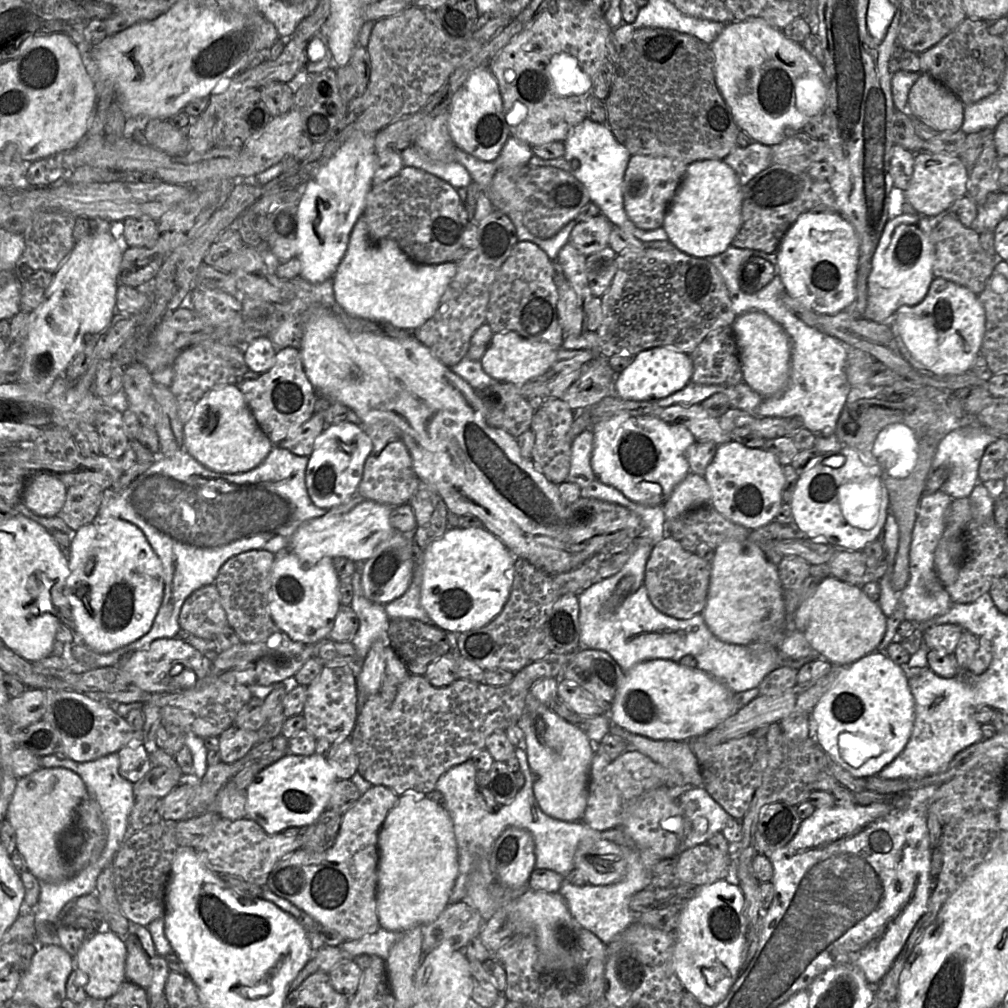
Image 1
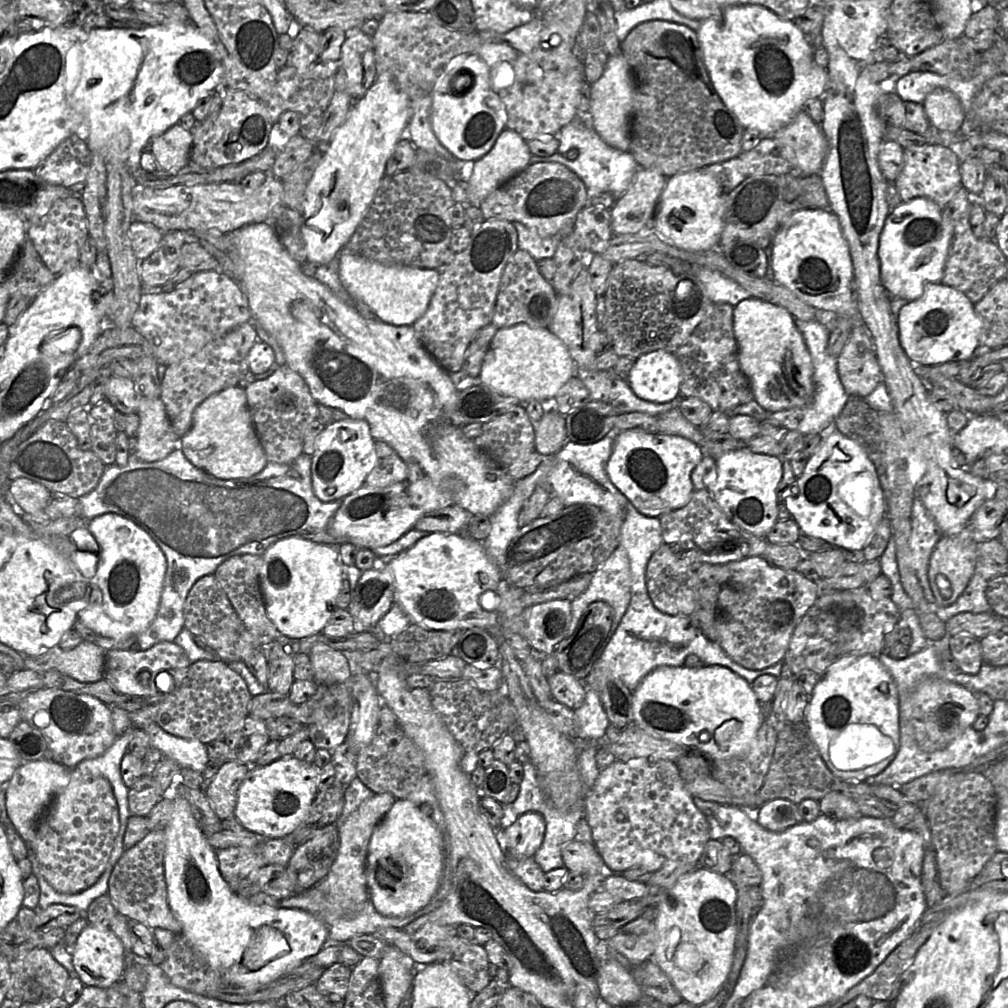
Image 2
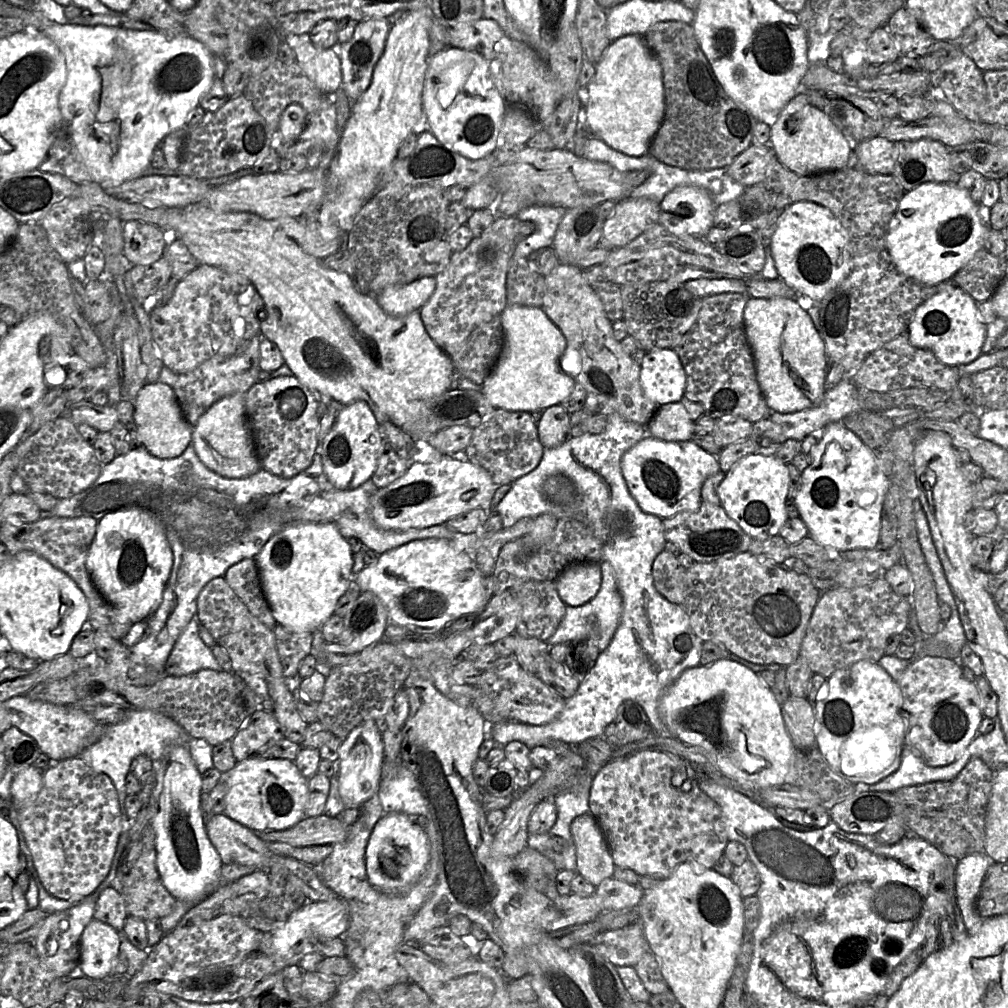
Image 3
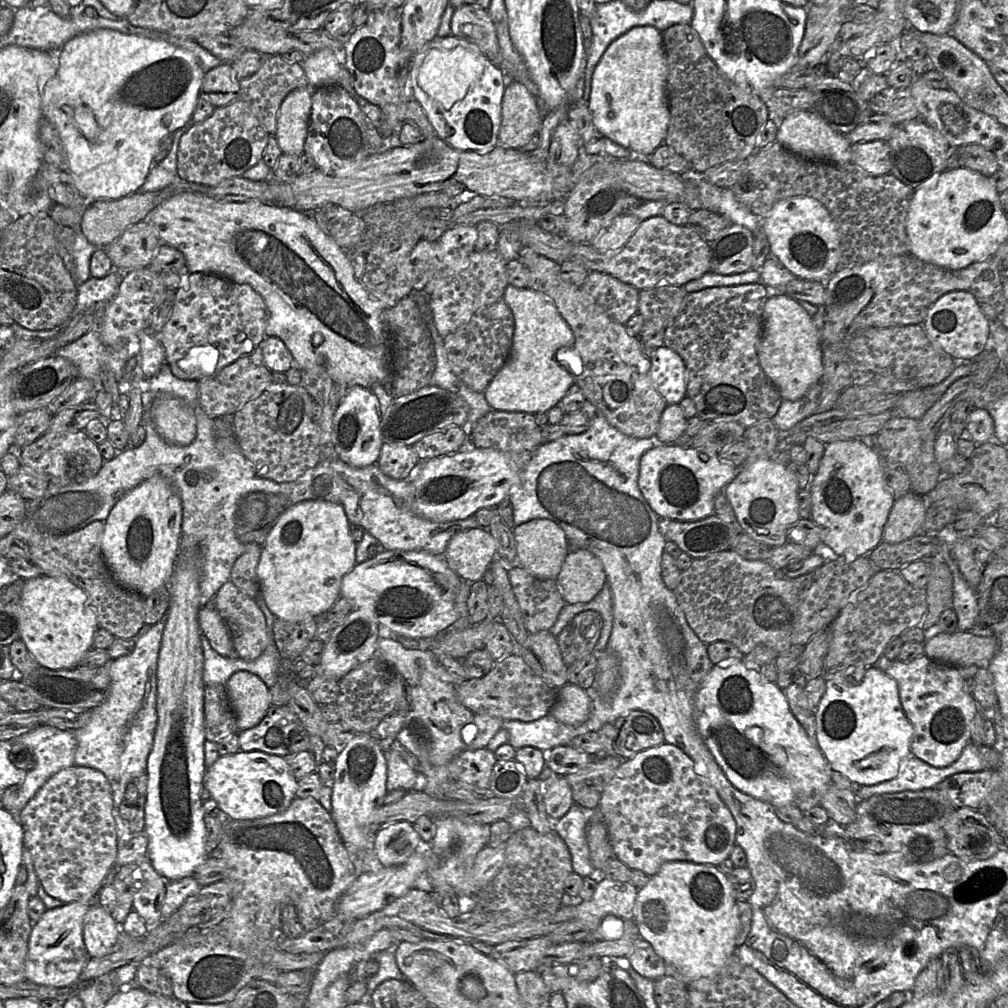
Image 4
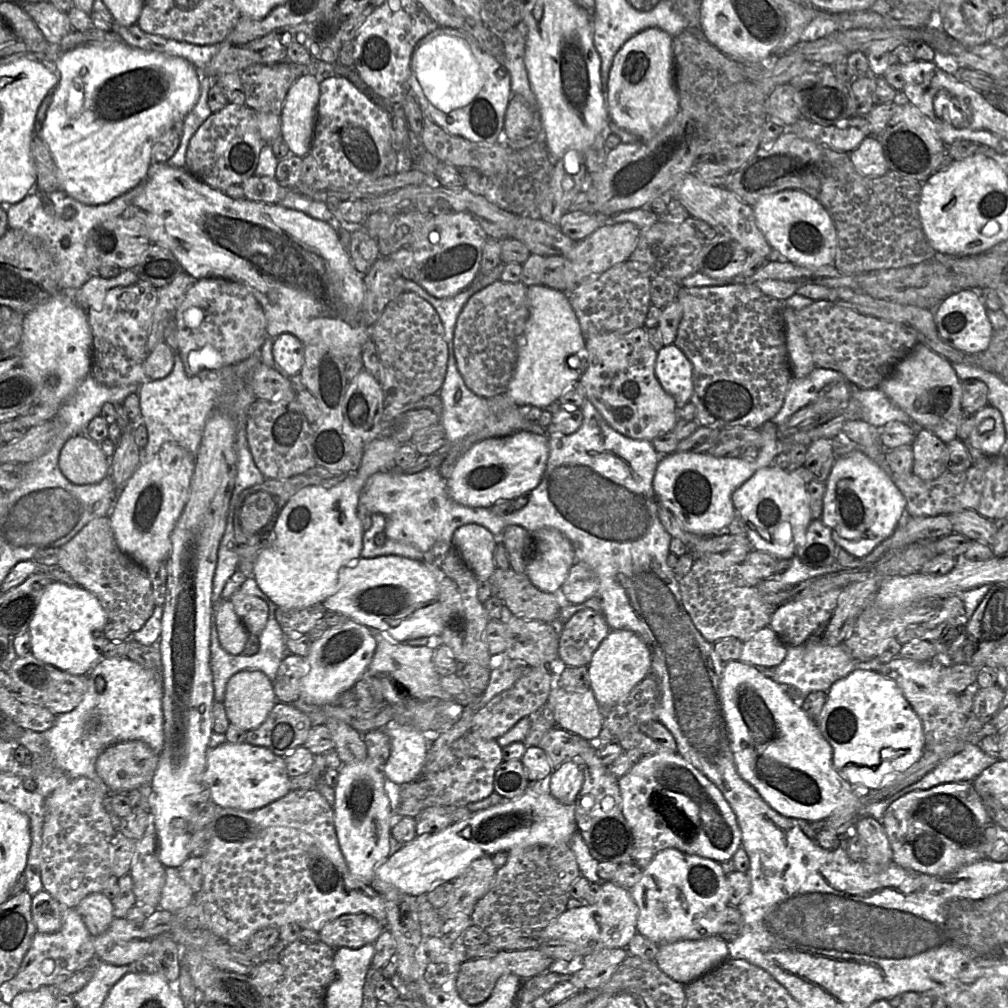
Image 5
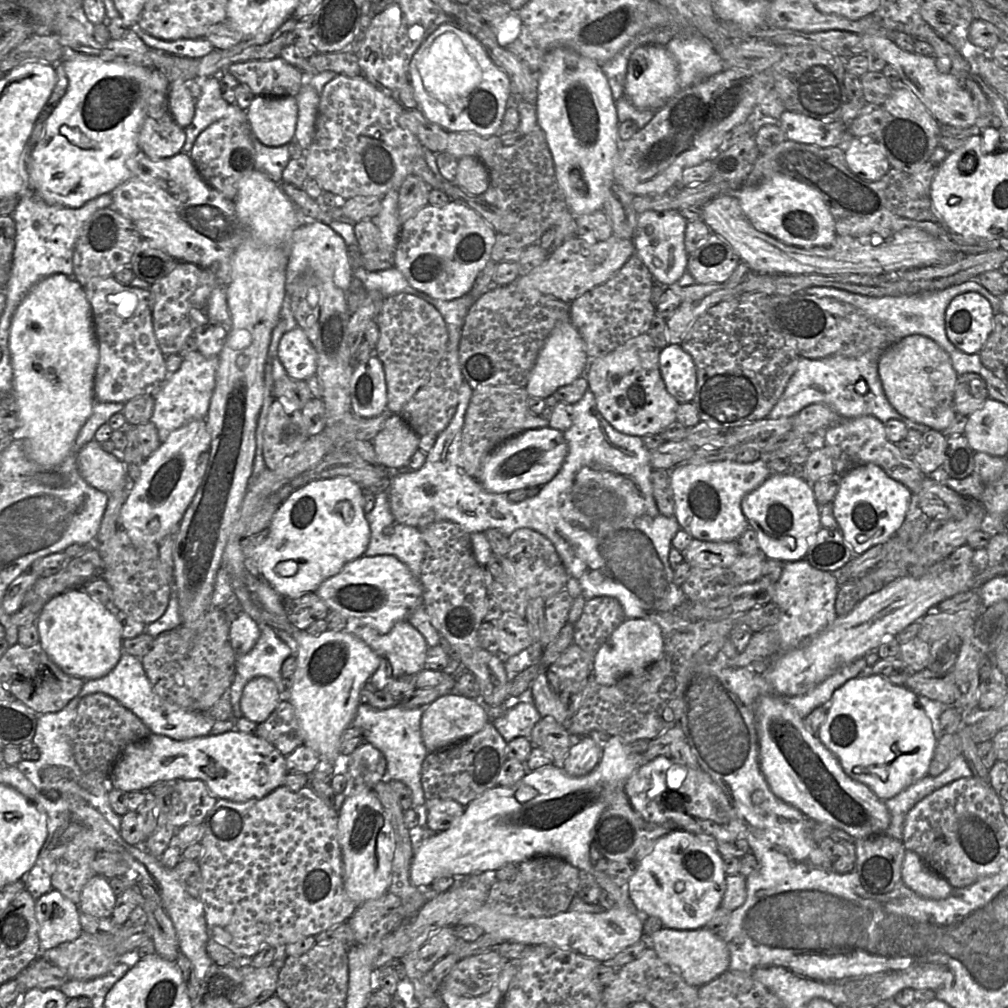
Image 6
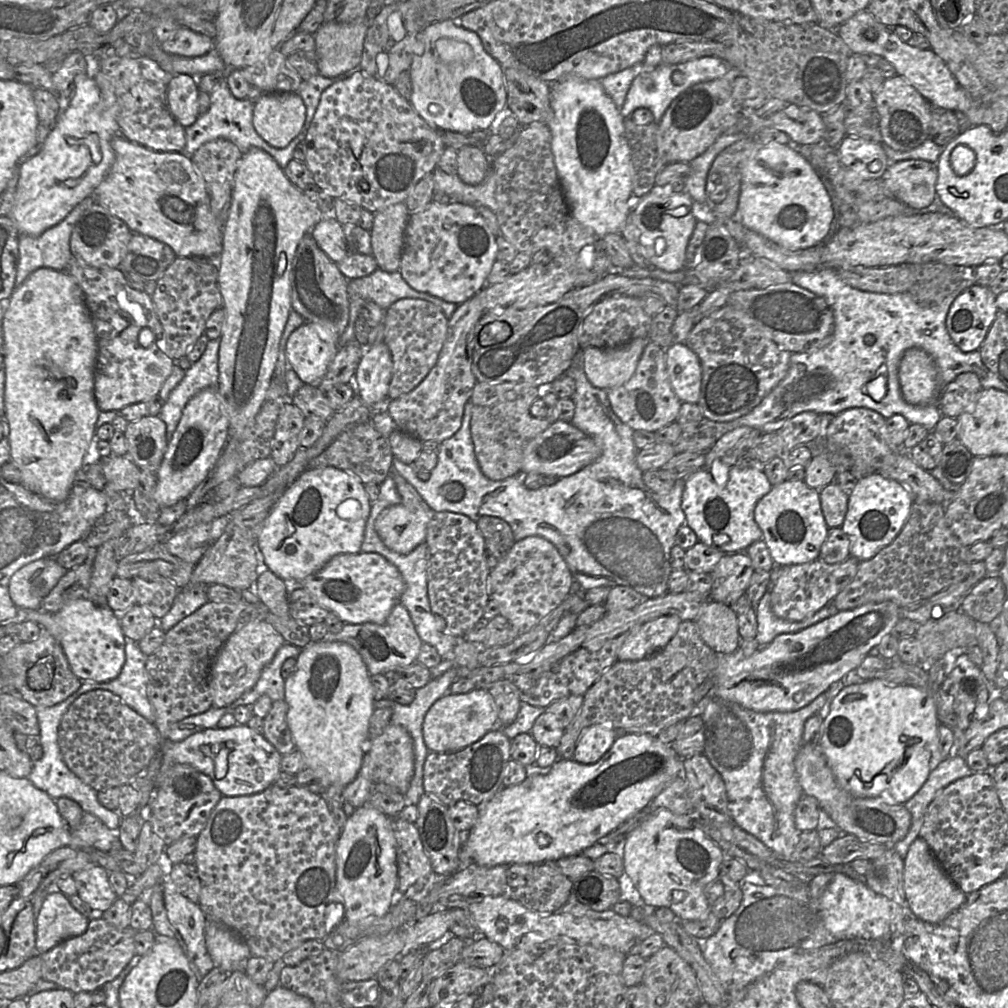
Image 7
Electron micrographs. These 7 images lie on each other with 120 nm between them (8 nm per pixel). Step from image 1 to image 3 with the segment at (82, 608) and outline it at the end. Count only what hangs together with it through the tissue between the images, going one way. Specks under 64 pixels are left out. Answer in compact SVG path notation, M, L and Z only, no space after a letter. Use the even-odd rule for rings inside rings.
M139 507L117 510L98 521L86 567L90 577L115 612L119 623L135 624L159 607L173 566L166 533L149 512Z

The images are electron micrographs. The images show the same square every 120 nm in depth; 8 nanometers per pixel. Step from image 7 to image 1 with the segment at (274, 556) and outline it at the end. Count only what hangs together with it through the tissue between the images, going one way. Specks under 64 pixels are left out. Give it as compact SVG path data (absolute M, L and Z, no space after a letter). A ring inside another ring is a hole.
M285 550L275 554L268 593L270 615L277 627L292 640L315 644L327 638L338 612L339 581L331 557L303 563L298 556Z

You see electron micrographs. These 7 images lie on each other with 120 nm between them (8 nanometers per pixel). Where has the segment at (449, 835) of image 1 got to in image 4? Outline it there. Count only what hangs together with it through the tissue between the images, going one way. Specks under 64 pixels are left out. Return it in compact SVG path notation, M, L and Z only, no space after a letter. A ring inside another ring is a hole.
M396 821L375 831L372 852L383 867L404 863L422 844L412 824Z

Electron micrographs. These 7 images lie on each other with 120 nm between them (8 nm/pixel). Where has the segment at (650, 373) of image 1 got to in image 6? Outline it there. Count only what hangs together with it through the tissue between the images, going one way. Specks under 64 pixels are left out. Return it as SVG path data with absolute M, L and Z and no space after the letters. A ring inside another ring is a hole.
M669 344L660 350L659 368L667 392L679 404L691 402L696 393L696 366L680 344Z

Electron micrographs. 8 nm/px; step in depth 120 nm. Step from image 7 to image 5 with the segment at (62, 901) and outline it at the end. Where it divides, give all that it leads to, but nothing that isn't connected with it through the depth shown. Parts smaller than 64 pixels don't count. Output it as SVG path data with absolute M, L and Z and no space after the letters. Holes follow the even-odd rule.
M42 890L32 896L31 915L37 932L55 933L62 926L65 907Z

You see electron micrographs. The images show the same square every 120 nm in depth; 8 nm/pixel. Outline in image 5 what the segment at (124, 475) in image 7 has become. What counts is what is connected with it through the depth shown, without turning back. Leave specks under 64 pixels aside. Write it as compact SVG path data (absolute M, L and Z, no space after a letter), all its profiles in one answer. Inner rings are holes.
M78 434L68 439L63 446L59 467L70 482L89 485L100 482L110 474L111 461L99 443L88 435Z

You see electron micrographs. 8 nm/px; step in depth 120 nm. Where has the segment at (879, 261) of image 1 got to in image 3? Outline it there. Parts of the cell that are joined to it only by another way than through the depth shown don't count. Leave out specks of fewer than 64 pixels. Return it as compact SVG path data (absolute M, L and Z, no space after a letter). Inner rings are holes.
M928 182L924 183L912 191L906 192L902 197L899 206L890 221L889 231L887 235L887 248L889 255L899 272L905 276L912 278L925 285L938 285L943 282L949 282L953 276L966 265L975 255L977 251L985 248L985 228L986 225L980 215L980 205L975 203L969 192L963 188L960 188L956 183L937 183Z

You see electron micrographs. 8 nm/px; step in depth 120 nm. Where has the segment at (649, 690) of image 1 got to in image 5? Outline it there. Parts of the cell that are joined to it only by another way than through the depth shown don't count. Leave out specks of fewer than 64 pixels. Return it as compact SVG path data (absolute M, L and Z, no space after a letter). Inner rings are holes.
M739 660L725 662L719 683L719 697L722 705L722 711L727 721L728 731L731 738L731 749L738 774L759 793L762 799L770 807L772 807L781 815L787 816L789 818L818 821L825 820L829 816L836 814L840 810L844 810L848 807L858 807L860 811L860 798L854 793L853 786L839 774L833 765L833 750L830 744L820 733L817 724L812 722L803 712L803 710L795 705L795 703L787 696L781 686L782 684L777 683L771 678L767 678L759 673L753 665Z

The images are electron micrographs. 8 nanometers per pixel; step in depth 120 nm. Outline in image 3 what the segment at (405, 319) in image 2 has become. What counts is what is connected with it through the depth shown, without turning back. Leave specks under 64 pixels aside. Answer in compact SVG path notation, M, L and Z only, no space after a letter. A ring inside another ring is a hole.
M419 277L408 284L385 288L376 296L376 300L387 314L401 317L419 311L429 300L435 287L435 277Z

